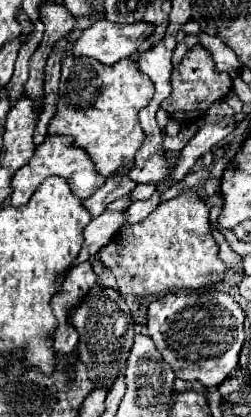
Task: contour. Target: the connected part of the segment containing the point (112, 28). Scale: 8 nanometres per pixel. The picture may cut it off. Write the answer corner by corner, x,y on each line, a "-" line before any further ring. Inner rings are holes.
97,20
91,28
83,30
81,38
73,44
73,54
89,56
111,66
135,54
153,30
155,26
149,22
113,24
109,20

